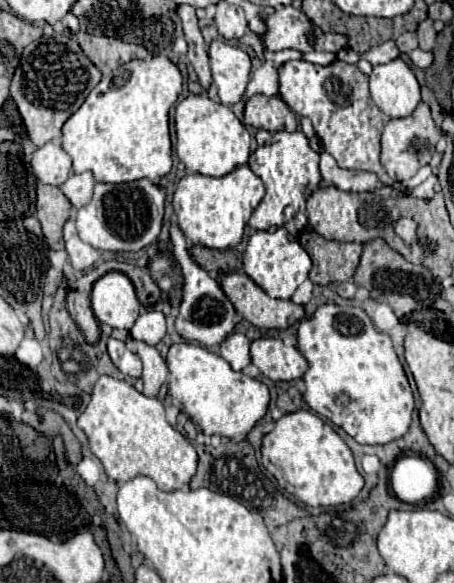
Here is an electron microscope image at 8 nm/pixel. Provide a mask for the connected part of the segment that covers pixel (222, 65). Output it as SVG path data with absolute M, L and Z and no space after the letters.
M212 40L208 48L212 82L218 88L218 96L222 104L236 104L246 92L248 74L250 74L250 58L244 50L236 46L228 46L222 40Z

